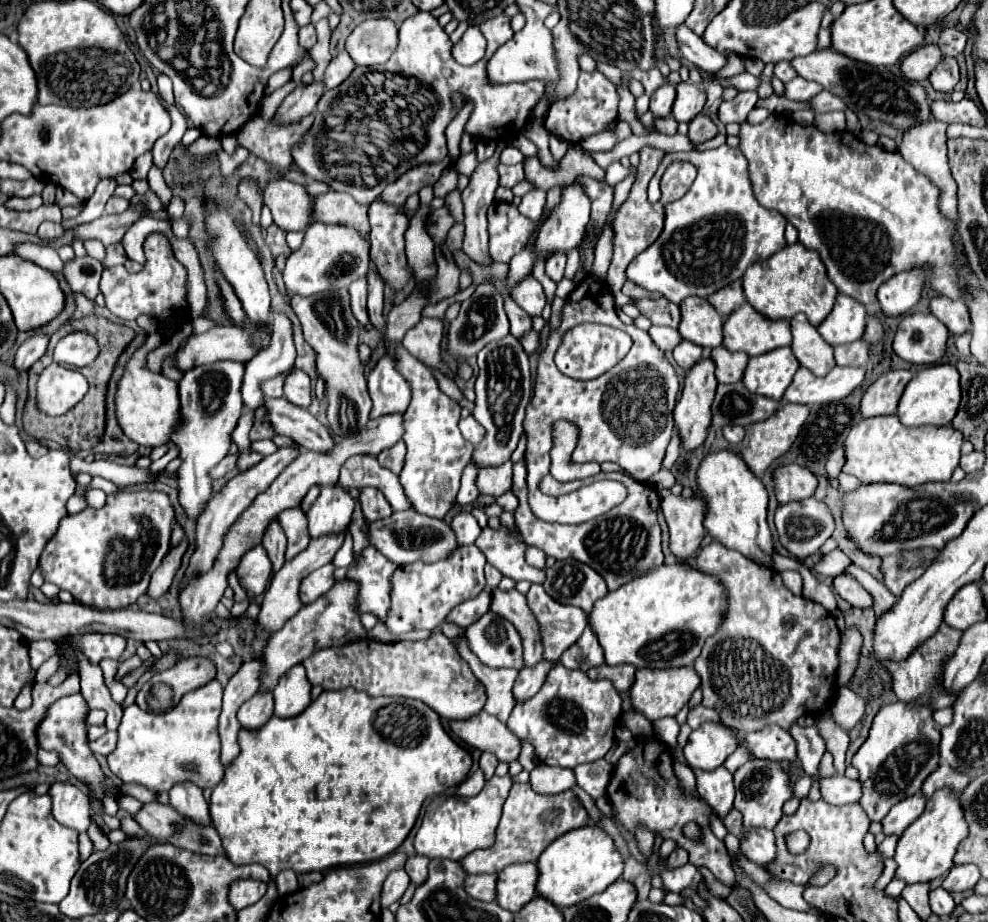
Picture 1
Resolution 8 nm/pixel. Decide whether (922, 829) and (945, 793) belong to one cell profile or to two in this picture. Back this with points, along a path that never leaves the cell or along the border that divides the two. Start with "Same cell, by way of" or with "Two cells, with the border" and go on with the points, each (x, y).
Same cell, by way of (937, 815)

